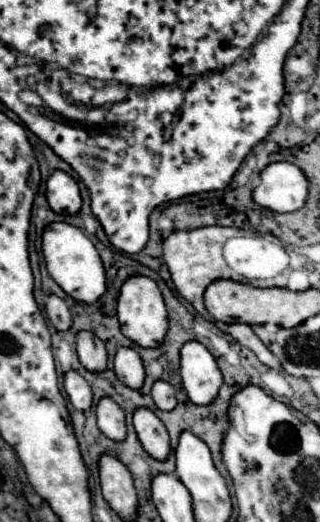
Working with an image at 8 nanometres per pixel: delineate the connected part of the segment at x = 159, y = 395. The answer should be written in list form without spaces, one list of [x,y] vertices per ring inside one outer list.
[[[156,381],[152,387],[152,399],[160,411],[172,411],[176,407],[176,391],[166,381]]]

